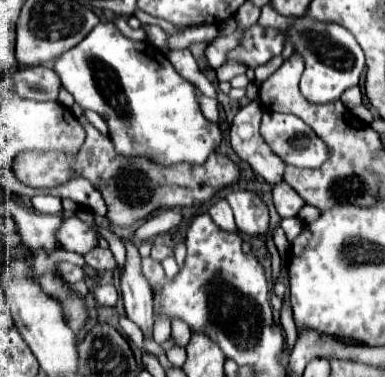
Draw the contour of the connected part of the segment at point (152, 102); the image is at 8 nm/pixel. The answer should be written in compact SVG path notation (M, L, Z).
M112 21L98 23L86 35L86 39L78 43L78 47L60 55L54 63L54 71L60 75L62 87L72 93L82 109L92 109L106 121L114 149L122 157L140 155L164 167L176 163L202 165L222 141L222 131L218 123L212 123L202 115L200 105L194 97L194 87L176 73L168 57L148 41L132 41L124 37Z

